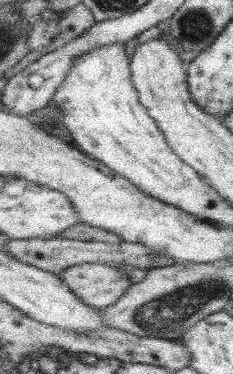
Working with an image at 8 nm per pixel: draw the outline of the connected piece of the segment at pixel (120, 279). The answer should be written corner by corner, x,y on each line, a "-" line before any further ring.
81,264
59,276
81,300
100,309
115,304
132,286
127,268
119,270
109,264

